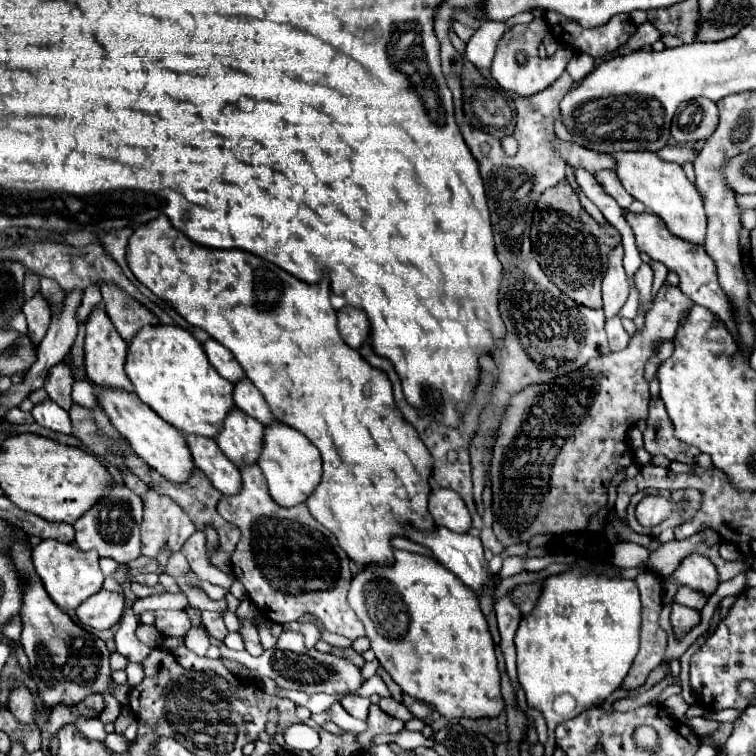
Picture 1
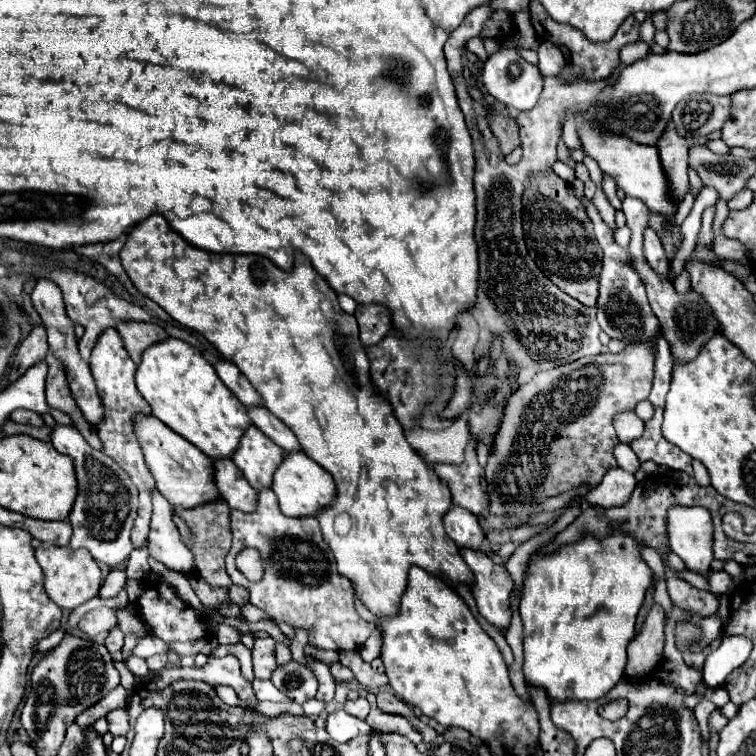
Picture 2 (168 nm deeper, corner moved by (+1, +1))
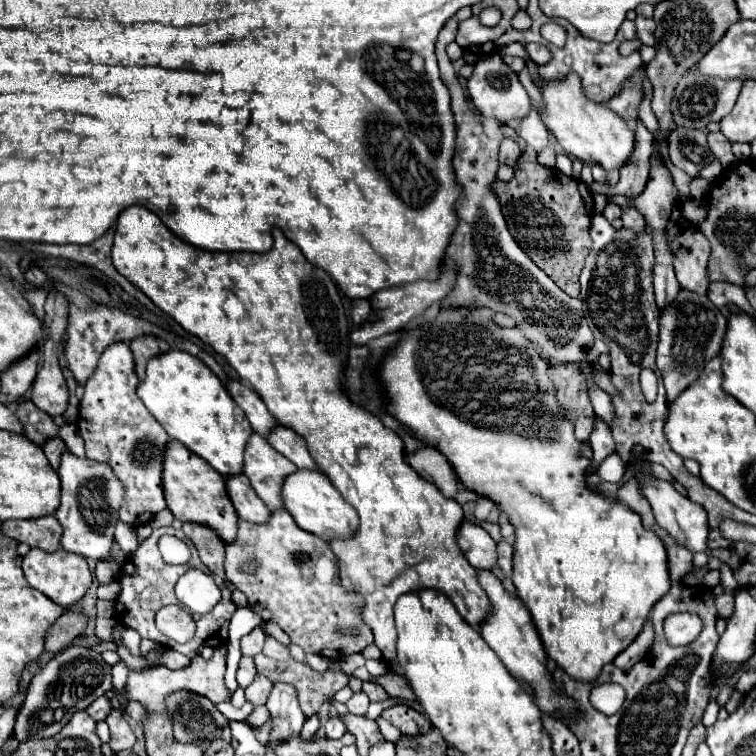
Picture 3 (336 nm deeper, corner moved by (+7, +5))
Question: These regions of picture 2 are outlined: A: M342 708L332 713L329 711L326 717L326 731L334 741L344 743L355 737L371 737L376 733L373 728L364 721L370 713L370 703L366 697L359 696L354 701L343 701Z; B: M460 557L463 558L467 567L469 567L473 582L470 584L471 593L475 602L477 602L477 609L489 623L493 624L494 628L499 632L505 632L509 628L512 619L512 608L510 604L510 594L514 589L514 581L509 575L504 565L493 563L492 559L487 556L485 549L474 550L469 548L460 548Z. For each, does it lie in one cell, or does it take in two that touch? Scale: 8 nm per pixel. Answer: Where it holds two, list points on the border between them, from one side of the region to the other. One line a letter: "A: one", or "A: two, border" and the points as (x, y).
A: two, border (342, 707), (350, 714), (364, 719)
B: one

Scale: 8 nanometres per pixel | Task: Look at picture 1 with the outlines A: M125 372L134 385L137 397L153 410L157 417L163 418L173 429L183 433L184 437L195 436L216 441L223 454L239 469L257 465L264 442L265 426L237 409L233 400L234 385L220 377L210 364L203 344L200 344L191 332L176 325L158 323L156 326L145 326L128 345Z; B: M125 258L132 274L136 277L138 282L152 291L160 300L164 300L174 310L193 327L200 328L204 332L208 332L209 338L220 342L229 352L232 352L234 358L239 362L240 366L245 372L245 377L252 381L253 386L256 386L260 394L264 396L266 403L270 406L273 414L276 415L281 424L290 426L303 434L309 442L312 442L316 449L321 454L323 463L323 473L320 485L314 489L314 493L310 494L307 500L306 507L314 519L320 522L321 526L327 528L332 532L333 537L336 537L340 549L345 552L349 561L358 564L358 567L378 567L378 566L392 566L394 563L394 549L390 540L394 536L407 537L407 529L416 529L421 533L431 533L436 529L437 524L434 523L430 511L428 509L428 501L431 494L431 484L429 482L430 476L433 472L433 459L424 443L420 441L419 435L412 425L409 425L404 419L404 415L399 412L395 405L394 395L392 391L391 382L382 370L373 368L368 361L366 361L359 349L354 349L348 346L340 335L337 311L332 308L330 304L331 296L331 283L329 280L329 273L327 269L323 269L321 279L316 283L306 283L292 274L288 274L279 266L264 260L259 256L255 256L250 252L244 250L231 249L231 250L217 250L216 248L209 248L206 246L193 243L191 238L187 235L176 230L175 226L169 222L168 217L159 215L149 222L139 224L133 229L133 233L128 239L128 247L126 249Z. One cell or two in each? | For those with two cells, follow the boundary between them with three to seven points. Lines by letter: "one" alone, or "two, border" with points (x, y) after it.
A: two, border (236, 409), (224, 419), (222, 428), (215, 440)
B: one

